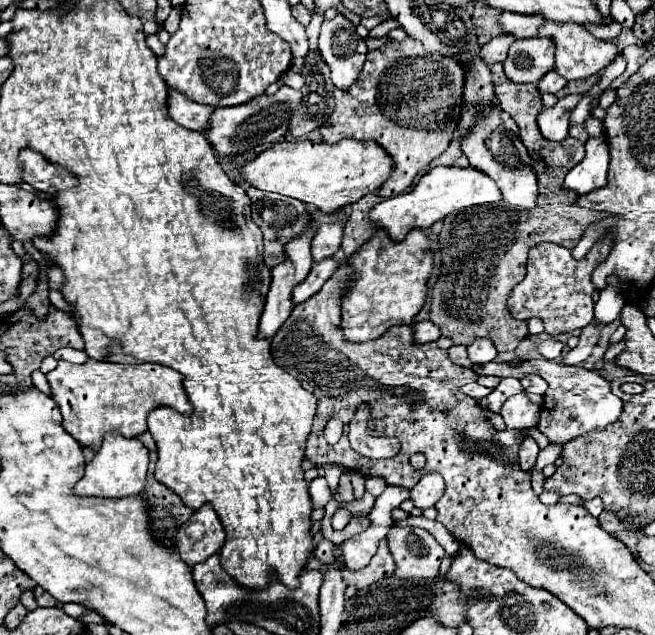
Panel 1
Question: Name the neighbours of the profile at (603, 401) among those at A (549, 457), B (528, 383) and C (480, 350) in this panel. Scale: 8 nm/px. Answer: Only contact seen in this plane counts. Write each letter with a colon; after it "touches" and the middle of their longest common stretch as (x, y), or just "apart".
A: touches (556, 443)
B: touches (538, 375)
C: touches (482, 363)

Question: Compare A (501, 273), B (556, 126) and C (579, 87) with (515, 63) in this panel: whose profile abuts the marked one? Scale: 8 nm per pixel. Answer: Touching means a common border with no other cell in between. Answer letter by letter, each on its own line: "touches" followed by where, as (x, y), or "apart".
A: touches (522, 83)
B: apart
C: apart

